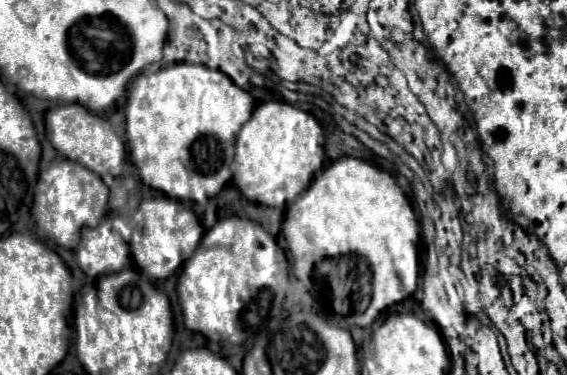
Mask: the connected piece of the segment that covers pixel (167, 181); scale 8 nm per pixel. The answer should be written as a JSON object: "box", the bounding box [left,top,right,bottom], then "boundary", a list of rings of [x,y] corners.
{"box":[126,64,254,204],"boundary":[[[172,64],[172,66],[166,66],[166,68],[160,68],[158,72],[154,74],[138,74],[132,82],[132,88],[130,88],[130,94],[128,94],[128,104],[126,104],[126,138],[128,138],[128,148],[130,148],[130,160],[132,164],[138,168],[138,174],[142,178],[142,182],[150,188],[156,188],[156,190],[162,190],[164,194],[172,196],[172,198],[178,198],[178,200],[190,200],[190,202],[196,202],[196,204],[206,204],[210,202],[216,194],[222,192],[222,188],[226,186],[226,182],[232,178],[232,160],[234,160],[234,142],[236,142],[236,134],[238,130],[242,128],[242,124],[250,118],[254,110],[254,98],[244,92],[242,88],[238,88],[226,74],[222,74],[220,70],[212,70],[208,66],[202,66],[202,64]]]}

